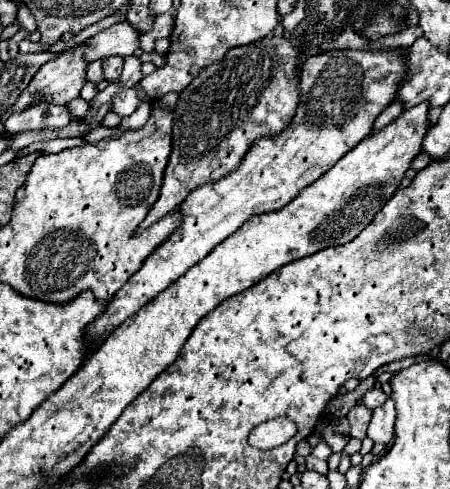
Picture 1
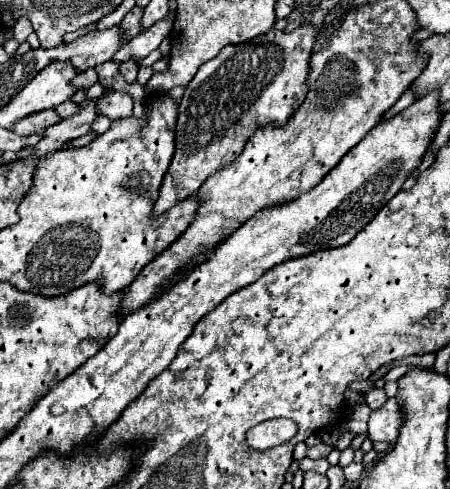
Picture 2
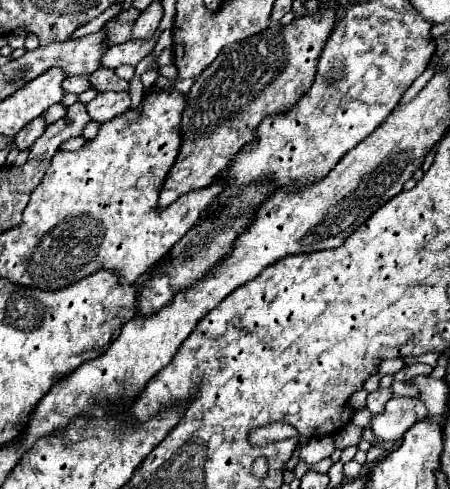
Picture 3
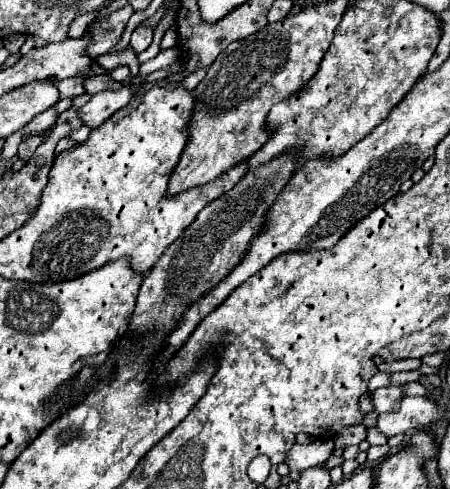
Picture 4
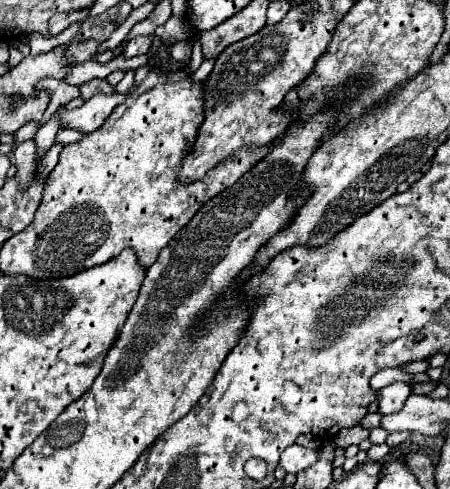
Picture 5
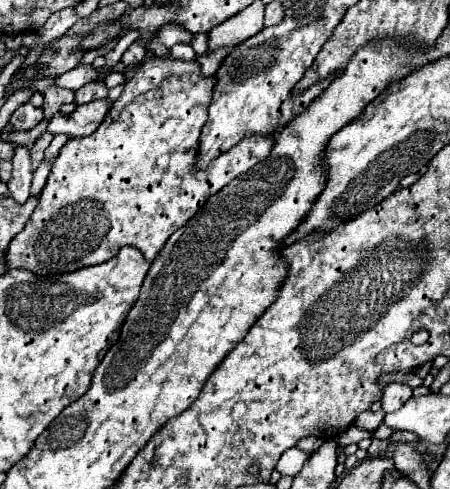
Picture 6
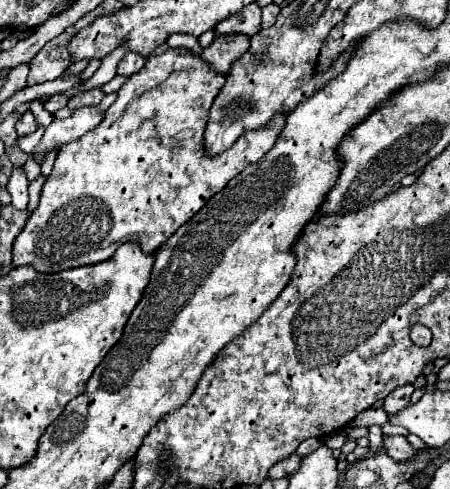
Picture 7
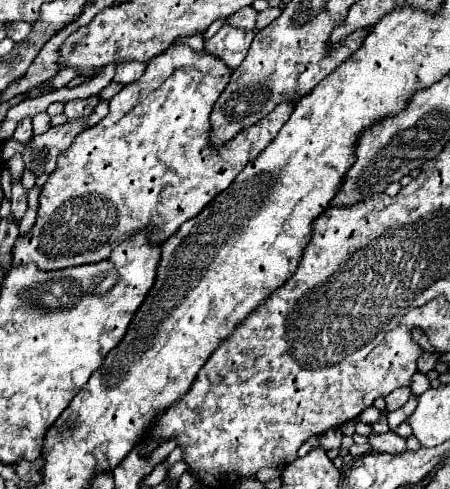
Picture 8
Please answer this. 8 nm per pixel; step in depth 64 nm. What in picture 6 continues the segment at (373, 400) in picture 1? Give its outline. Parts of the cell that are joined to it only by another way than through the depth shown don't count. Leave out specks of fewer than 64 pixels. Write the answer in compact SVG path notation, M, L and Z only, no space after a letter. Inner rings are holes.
M388 384L382 396L382 410L396 412L412 398L412 388L408 384Z

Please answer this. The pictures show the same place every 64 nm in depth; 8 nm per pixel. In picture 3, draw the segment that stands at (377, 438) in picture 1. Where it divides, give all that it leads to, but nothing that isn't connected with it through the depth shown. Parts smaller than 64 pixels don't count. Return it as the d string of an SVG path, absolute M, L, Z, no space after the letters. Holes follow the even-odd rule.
M392 398L382 414L372 416L372 432L380 440L400 440L418 420L424 420L428 410L418 398Z

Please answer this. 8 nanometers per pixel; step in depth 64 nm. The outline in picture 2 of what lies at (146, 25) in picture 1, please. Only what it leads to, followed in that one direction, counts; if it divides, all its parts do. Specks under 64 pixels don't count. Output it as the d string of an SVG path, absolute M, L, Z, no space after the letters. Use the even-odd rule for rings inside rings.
M134 6L134 8L124 16L124 20L118 24L120 30L124 32L124 34L122 34L124 40L130 40L130 38L134 38L136 34L140 34L140 16L142 16L142 8Z

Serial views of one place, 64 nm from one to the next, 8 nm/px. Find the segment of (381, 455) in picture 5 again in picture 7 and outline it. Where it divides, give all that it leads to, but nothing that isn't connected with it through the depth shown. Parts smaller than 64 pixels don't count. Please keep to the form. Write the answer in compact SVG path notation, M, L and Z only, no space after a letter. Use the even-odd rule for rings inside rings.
M370 426L370 450L380 452L382 450L382 426Z

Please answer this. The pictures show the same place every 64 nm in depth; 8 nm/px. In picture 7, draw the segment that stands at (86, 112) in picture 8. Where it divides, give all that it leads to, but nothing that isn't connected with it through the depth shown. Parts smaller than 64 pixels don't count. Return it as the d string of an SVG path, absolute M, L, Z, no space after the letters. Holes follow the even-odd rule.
M90 90L90 92L82 92L82 94L78 94L78 96L74 96L74 98L70 98L68 100L68 108L74 112L74 110L78 110L78 108L86 108L86 106L96 106L96 104L100 104L100 100L104 98L104 92L102 90Z

